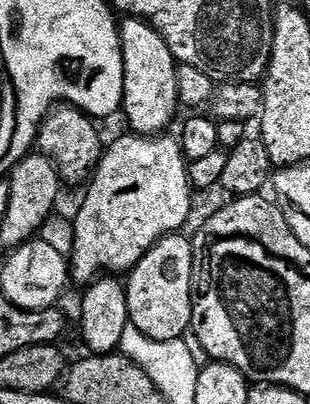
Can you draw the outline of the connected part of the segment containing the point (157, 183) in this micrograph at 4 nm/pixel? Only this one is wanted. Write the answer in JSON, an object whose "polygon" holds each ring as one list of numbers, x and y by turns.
{"polygon":[[125,135,105,146,98,167,89,182,90,190,74,217,74,246,68,249,70,276,82,287,89,286,103,275,126,275,144,259,144,255,161,237,179,232,190,217,192,195,188,162,182,155,182,147,170,135,140,137]]}

